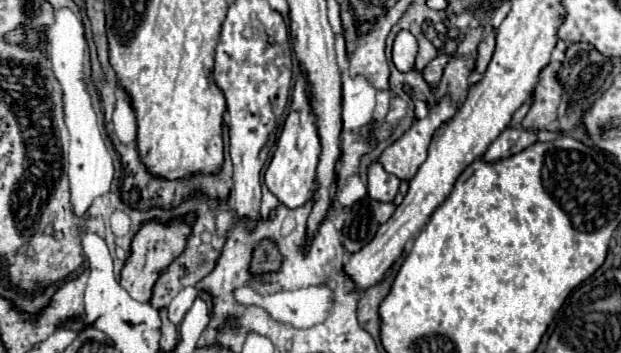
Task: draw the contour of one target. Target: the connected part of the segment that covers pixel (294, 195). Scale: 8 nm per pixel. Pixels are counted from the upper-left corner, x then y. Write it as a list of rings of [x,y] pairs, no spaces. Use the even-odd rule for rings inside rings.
[[[300,73],[298,81],[294,85],[288,117],[284,121],[282,133],[280,133],[278,143],[276,143],[276,151],[274,151],[272,161],[270,161],[270,165],[268,165],[266,173],[264,173],[264,185],[288,209],[302,207],[306,201],[312,199],[312,193],[314,193],[318,157],[320,157],[320,139],[318,139],[318,133],[316,133],[314,117],[310,113],[308,83],[306,83],[304,73]]]

